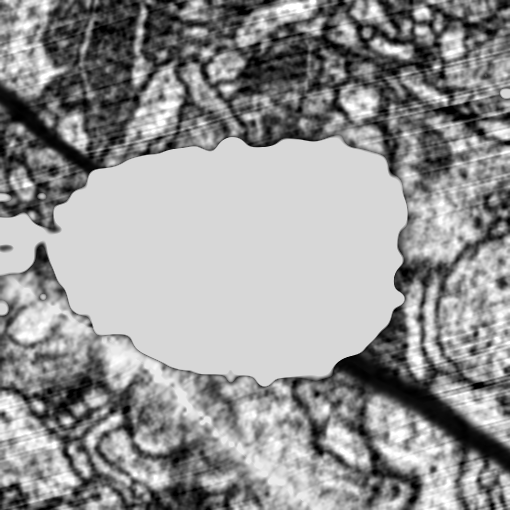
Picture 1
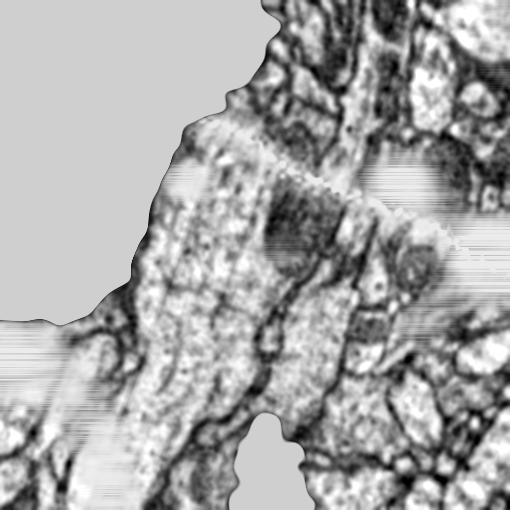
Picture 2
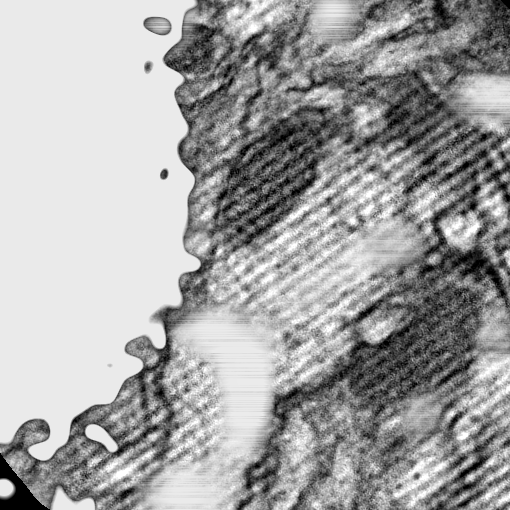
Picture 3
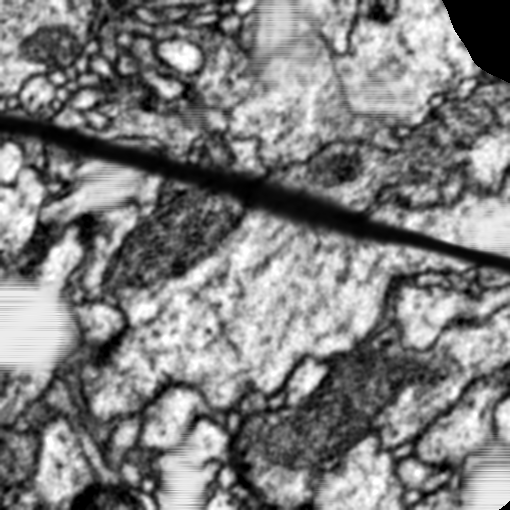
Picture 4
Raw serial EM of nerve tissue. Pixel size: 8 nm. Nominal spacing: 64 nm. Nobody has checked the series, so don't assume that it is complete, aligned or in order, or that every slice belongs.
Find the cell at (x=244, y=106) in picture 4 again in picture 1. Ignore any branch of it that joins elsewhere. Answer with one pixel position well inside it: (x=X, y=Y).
(x=151, y=402)

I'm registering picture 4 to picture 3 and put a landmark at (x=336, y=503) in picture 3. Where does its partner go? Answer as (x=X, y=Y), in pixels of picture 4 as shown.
(x=495, y=345)

